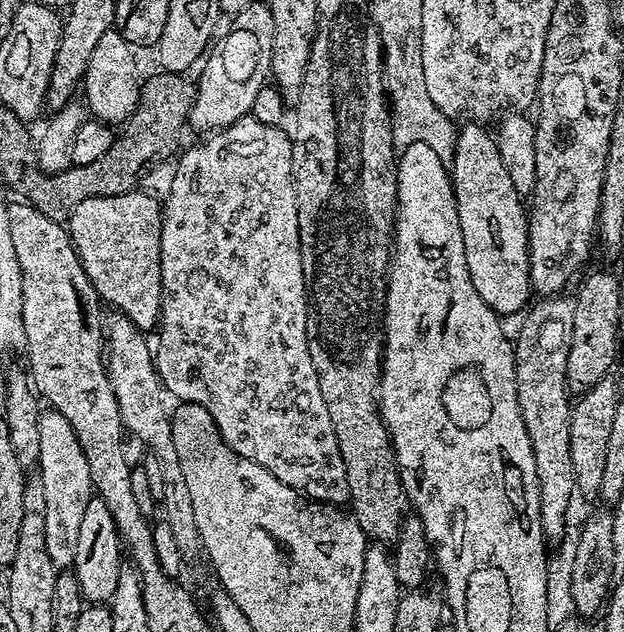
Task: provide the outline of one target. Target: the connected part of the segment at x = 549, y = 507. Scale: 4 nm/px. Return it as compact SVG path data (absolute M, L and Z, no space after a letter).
M569 295L534 300L520 318L521 326L517 329L517 337L515 333L513 346L513 355L517 359L519 411L523 427L527 427L527 435L531 435L531 451L535 451L535 475L539 475L541 522L546 538L549 539L566 536L565 516L568 515L569 504L577 493L575 467L571 467L573 411L567 383L567 355L571 351L573 330L573 302L574 298Z

